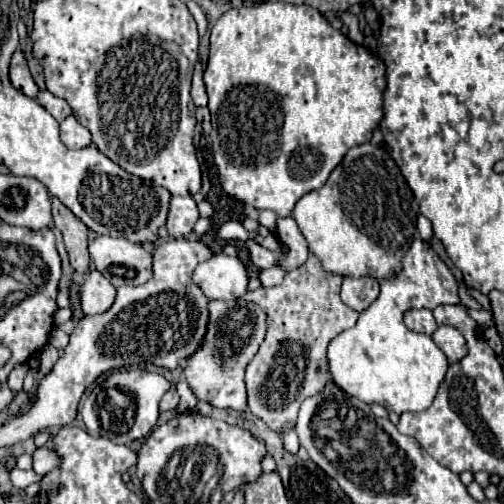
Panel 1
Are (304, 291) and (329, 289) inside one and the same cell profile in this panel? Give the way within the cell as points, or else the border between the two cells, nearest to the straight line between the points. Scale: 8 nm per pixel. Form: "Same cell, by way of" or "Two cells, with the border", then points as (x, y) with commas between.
Same cell, by way of (317, 290)

